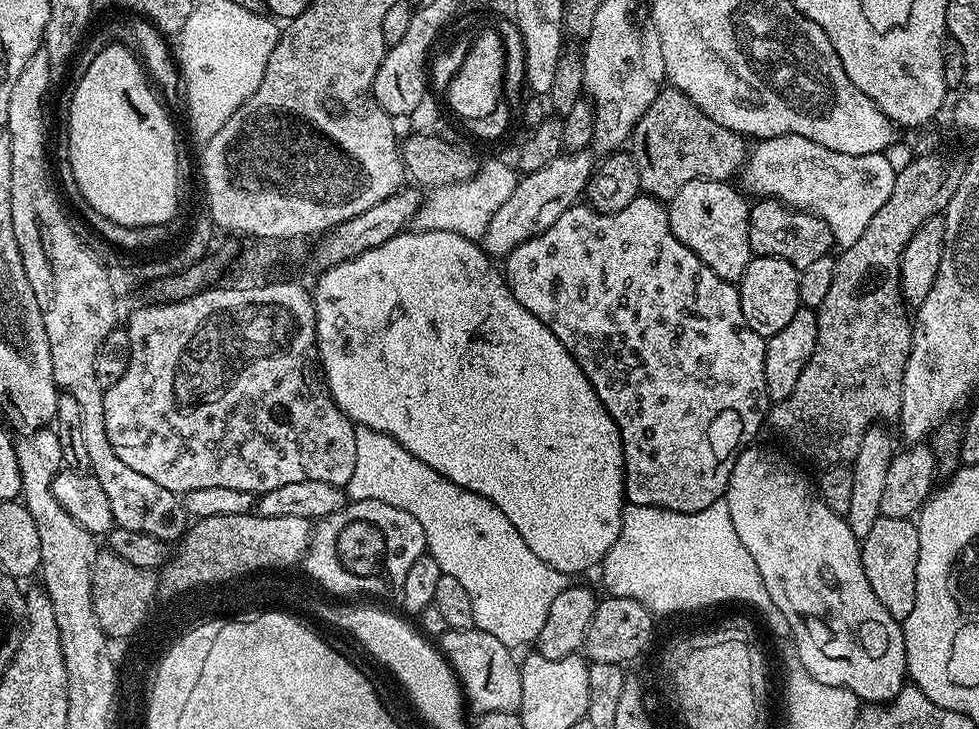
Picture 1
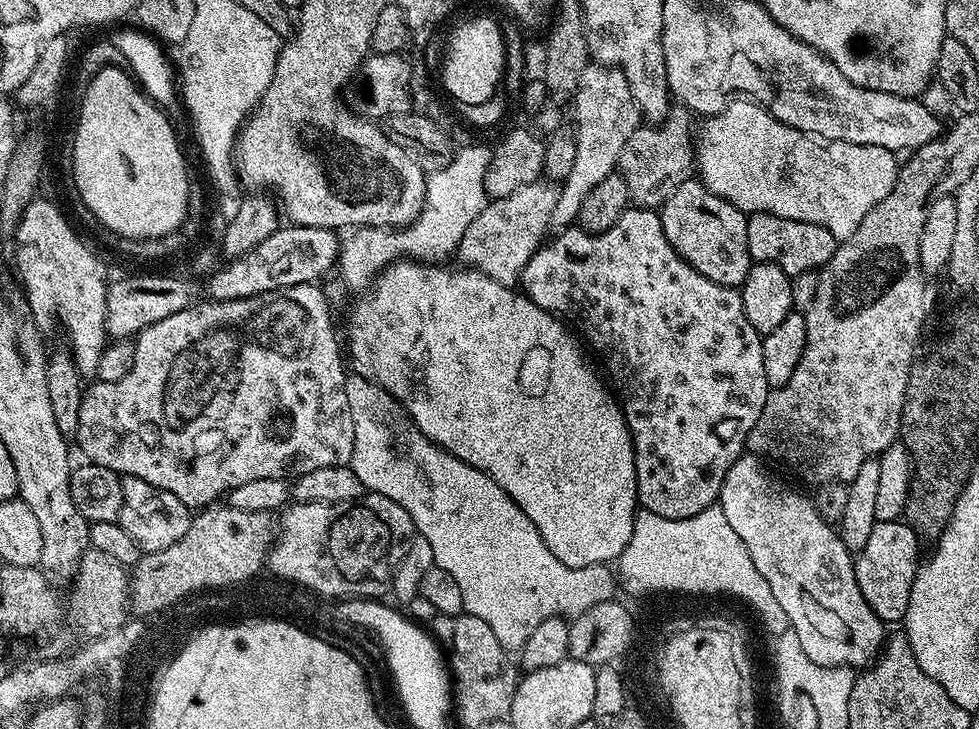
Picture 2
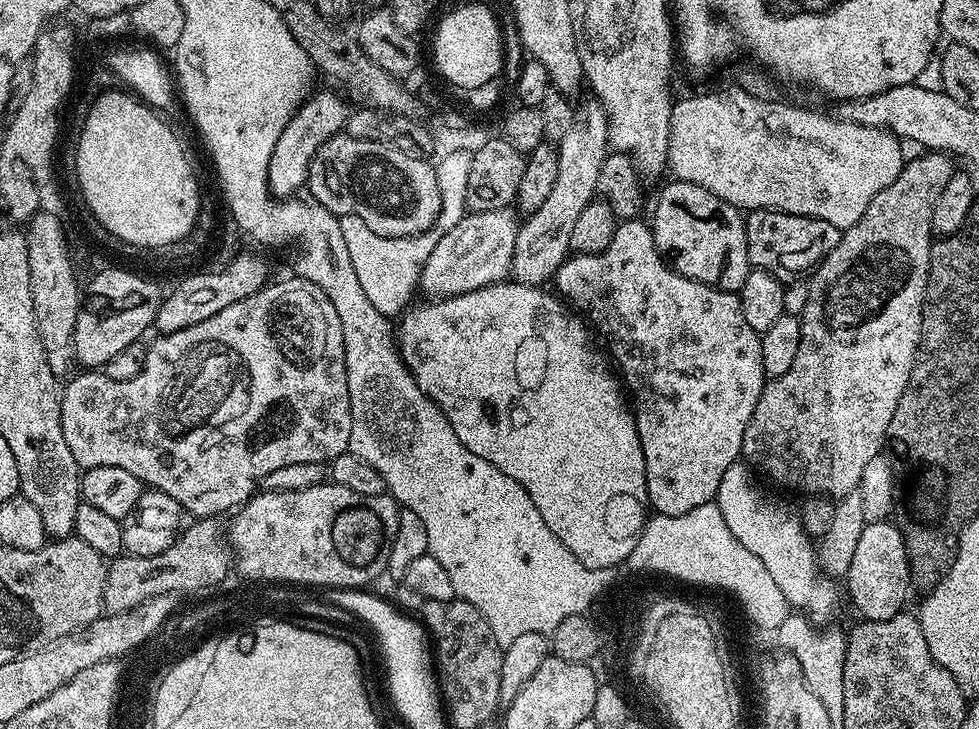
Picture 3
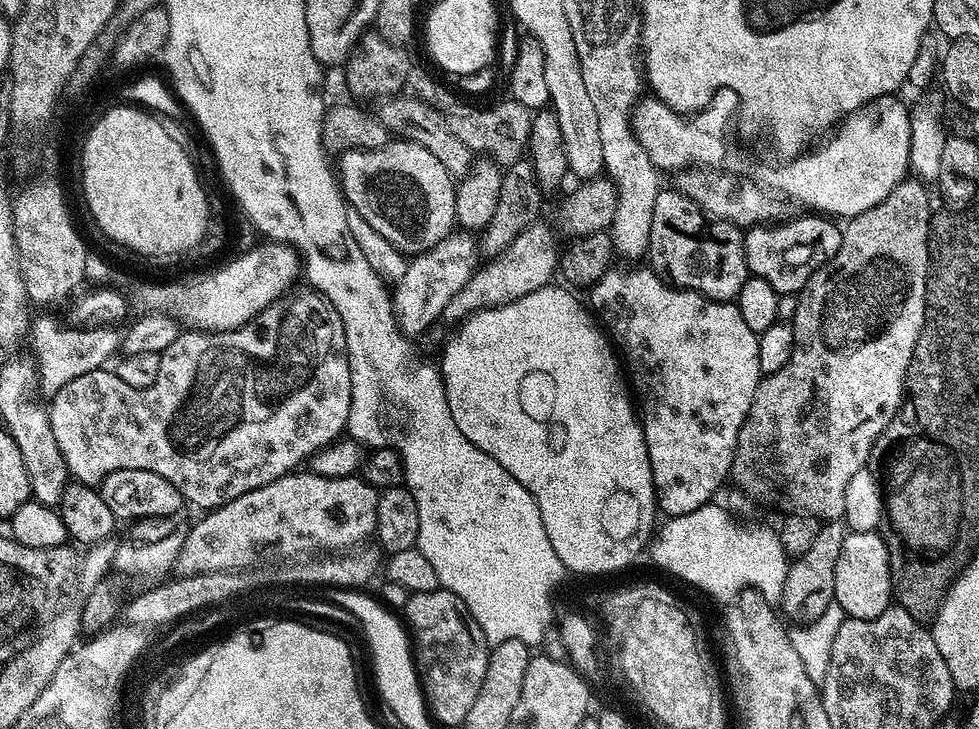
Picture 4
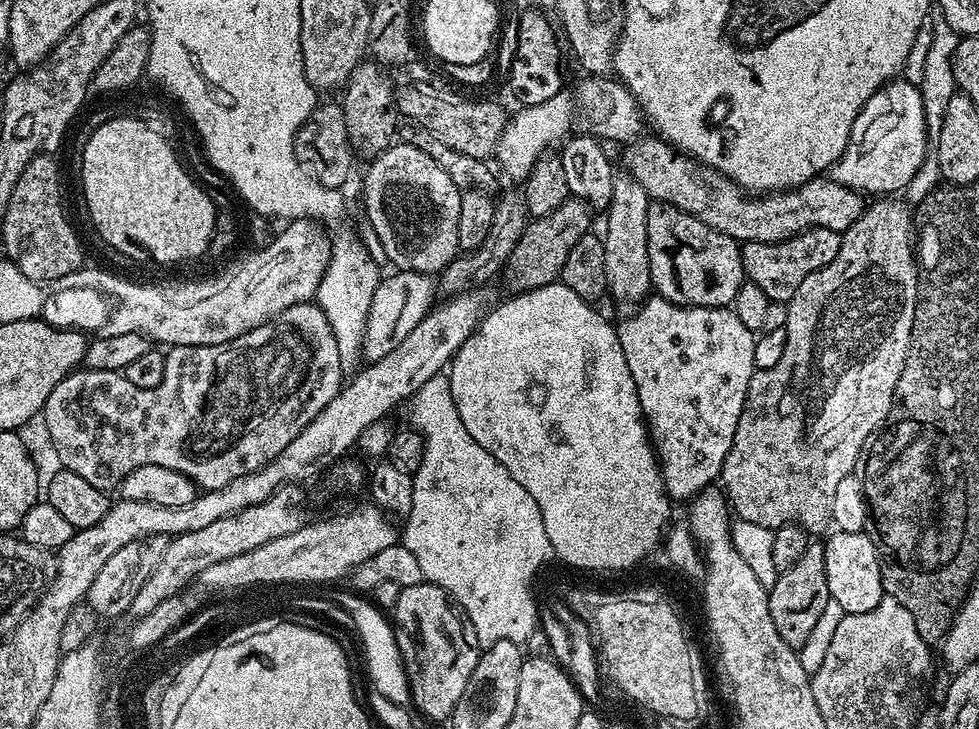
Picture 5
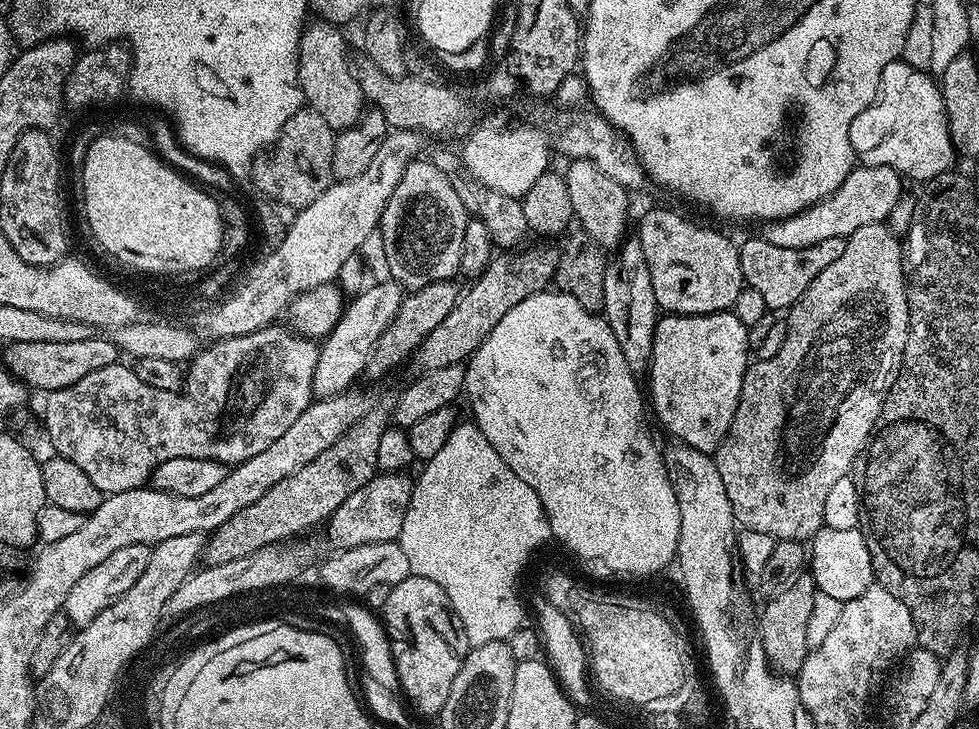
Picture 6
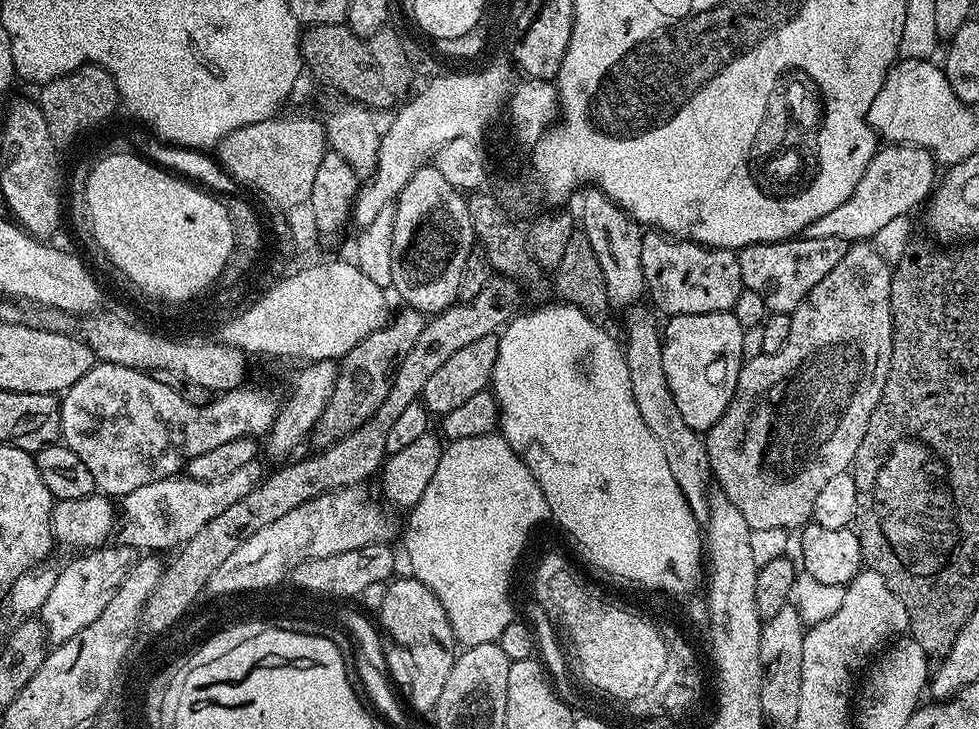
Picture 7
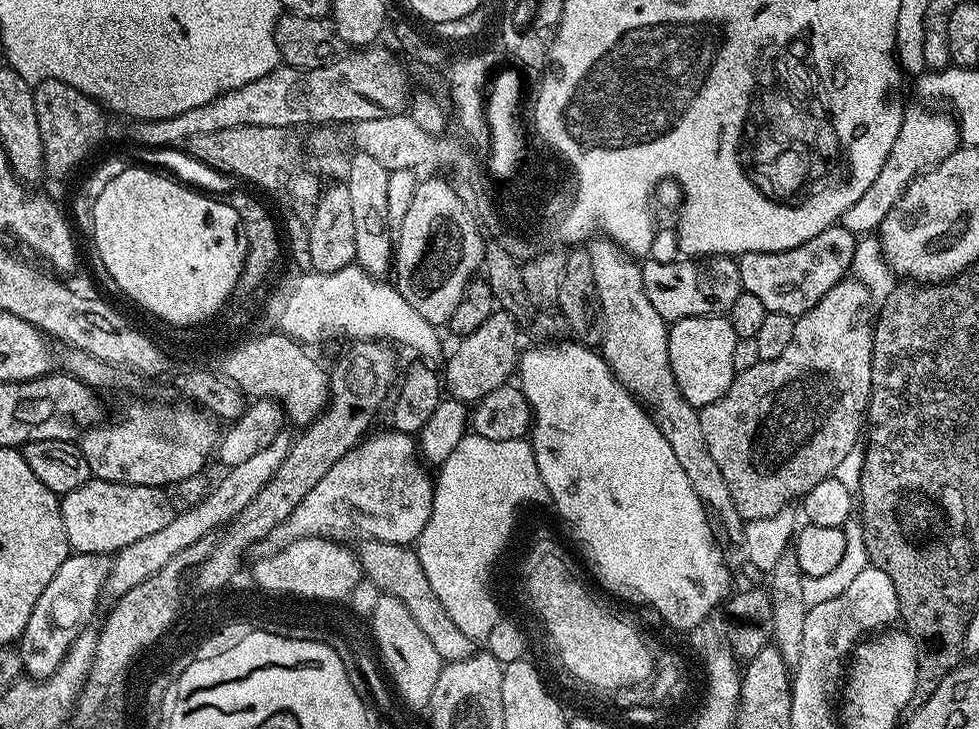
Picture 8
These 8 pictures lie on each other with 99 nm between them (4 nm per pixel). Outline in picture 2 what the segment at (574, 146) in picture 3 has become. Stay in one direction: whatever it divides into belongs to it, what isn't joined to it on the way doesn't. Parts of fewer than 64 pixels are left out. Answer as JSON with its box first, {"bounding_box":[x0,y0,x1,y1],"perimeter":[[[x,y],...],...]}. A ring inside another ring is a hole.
{"bounding_box":[551,63,642,228],"perimeter":[[[589,63],[578,80],[572,106],[576,155],[570,173],[562,182],[559,200],[555,204],[551,225],[556,228],[569,227],[577,221],[586,194],[590,194],[590,190],[594,190],[599,182],[615,171],[626,138],[642,124],[640,108],[633,100],[629,83],[619,68],[613,65]]]}

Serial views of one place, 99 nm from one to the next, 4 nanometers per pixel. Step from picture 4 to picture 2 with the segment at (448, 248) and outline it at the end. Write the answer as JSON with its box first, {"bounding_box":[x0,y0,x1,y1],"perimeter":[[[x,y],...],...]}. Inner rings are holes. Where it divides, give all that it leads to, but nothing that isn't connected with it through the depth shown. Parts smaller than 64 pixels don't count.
{"bounding_box":[455,179,560,285],"perimeter":[[[539,179],[530,186],[522,186],[522,190],[514,190],[514,194],[506,198],[485,203],[482,214],[474,218],[470,230],[462,234],[462,242],[456,247],[455,255],[460,256],[459,263],[475,268],[499,284],[519,285],[526,262],[530,262],[536,249],[541,247],[549,235],[560,191],[555,183]]]}

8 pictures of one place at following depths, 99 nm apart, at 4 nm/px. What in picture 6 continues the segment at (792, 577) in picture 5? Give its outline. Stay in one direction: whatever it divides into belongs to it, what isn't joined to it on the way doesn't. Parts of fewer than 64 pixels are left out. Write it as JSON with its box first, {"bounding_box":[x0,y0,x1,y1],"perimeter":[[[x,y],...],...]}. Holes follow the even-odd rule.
{"bounding_box":[758,574,816,677],"perimeter":[[[801,574],[786,590],[767,601],[768,605],[760,612],[760,637],[758,643],[769,665],[779,675],[795,677],[802,670],[802,662],[806,662],[809,646],[806,642],[806,626],[810,626],[810,610],[814,610],[816,584],[811,575]]]}

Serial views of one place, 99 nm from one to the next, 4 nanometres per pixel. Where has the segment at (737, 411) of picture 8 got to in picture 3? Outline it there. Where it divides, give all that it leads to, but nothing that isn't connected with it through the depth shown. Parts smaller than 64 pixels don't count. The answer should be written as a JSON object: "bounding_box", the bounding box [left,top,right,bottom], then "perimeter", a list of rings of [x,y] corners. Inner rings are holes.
{"bounding_box":[742,150,954,498],"perimeter":[[[939,150],[925,151],[923,156],[905,163],[898,178],[894,178],[894,182],[890,182],[890,186],[886,186],[886,190],[882,190],[882,194],[878,194],[874,202],[870,202],[870,206],[866,206],[866,214],[862,214],[862,218],[858,218],[854,226],[841,231],[838,246],[834,246],[834,250],[830,250],[830,254],[826,254],[811,273],[807,281],[809,294],[806,308],[799,316],[802,338],[798,342],[798,355],[794,357],[794,366],[790,366],[786,374],[765,383],[762,394],[758,398],[758,406],[754,406],[754,414],[746,426],[742,456],[761,477],[769,476],[774,483],[785,484],[788,488],[801,488],[802,491],[808,492],[804,494],[811,494],[816,498],[839,498],[859,489],[862,470],[866,470],[870,458],[881,455],[883,448],[880,447],[888,440],[890,418],[894,418],[894,410],[906,390],[912,373],[912,363],[918,355],[920,323],[928,285],[930,254],[934,243],[932,230],[934,202],[938,202],[938,198],[942,198],[942,190],[946,190],[946,182],[950,180],[954,171],[952,163],[954,163],[953,157]]]}

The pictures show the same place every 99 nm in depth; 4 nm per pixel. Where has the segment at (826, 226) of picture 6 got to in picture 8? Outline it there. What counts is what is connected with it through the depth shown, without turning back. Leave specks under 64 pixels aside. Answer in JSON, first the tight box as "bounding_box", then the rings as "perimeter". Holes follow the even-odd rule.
{"bounding_box":[842,107,961,234],"perimeter":[[[920,107],[924,108],[912,108],[904,112],[904,121],[898,130],[898,138],[894,138],[890,158],[886,158],[878,178],[870,182],[866,194],[862,194],[862,198],[858,198],[858,202],[854,202],[850,210],[846,210],[842,221],[842,226],[846,230],[857,234],[875,233],[879,229],[882,218],[886,218],[886,214],[904,193],[908,183],[916,179],[921,172],[926,172],[935,164],[941,164],[943,160],[950,158],[950,154],[954,154],[956,149],[961,147],[960,125],[947,111],[931,112],[928,109],[931,107]]]}

